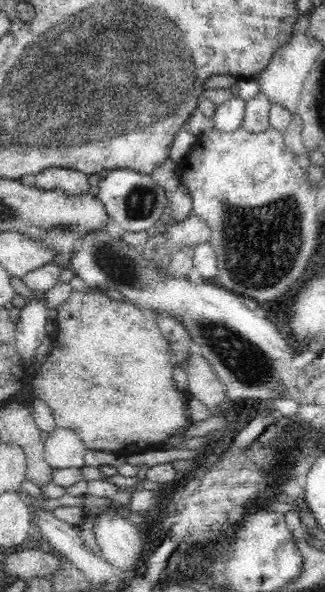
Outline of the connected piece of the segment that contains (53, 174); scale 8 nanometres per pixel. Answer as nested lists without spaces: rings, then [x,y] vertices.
[[[52,167],[35,176],[35,186],[42,190],[61,190],[68,195],[82,195],[88,192],[88,177],[77,170]]]

